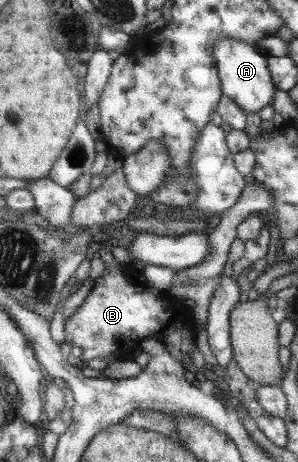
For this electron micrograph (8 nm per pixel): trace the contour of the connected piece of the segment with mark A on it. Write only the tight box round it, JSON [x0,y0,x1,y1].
[210,37,275,113]

